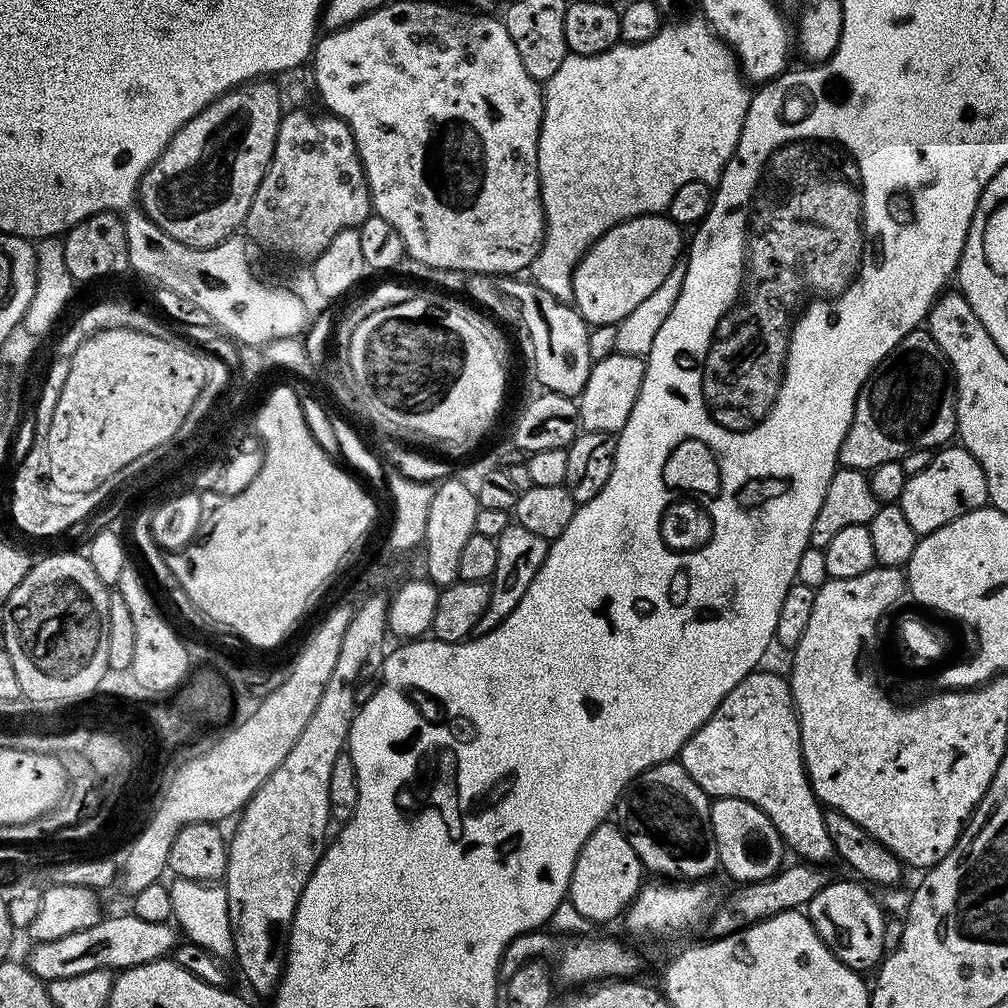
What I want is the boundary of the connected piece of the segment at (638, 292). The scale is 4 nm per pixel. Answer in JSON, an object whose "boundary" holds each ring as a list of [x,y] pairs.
{"boundary":[[[653,214],[650,216],[635,216],[632,220],[627,220],[622,222],[618,226],[614,226],[606,234],[602,234],[596,239],[592,244],[592,249],[584,255],[578,262],[578,266],[572,269],[572,300],[574,301],[574,307],[577,312],[579,312],[581,318],[584,319],[585,324],[589,326],[595,326],[598,324],[614,324],[619,325],[620,320],[627,321],[631,317],[632,313],[643,309],[645,305],[649,303],[655,297],[658,286],[662,286],[662,282],[666,282],[673,275],[672,272],[682,260],[682,253],[686,248],[686,240],[680,237],[680,232],[682,232],[681,225],[676,224],[673,220],[668,219],[667,215],[664,214]]]}

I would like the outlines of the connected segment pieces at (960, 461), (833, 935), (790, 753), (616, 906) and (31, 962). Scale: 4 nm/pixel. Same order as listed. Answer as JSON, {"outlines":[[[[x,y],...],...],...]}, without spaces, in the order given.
{"outlines":[[[[945,446],[935,453],[926,466],[926,470],[918,470],[918,474],[909,476],[906,486],[899,498],[902,514],[914,526],[920,536],[929,536],[934,530],[954,522],[967,512],[973,512],[989,503],[986,474],[982,474],[982,466],[962,446]]],[[[833,879],[822,890],[818,890],[818,894],[814,894],[806,906],[806,915],[818,938],[826,942],[838,962],[864,974],[867,968],[875,969],[886,955],[883,948],[886,913],[880,909],[879,902],[867,892],[869,889],[863,883],[852,880]]],[[[764,671],[751,672],[722,698],[714,714],[682,746],[678,763],[708,797],[742,798],[761,808],[801,861],[827,865],[834,853],[826,834],[825,809],[812,792],[804,766],[792,690],[785,677]]],[[[599,824],[594,834],[586,838],[574,862],[574,874],[570,878],[567,899],[570,904],[572,900],[577,914],[588,920],[612,920],[616,915],[619,917],[640,892],[640,872],[642,873],[642,865],[638,854],[634,854],[634,846],[630,846],[619,824]]],[[[131,914],[105,915],[94,926],[66,934],[66,938],[33,943],[32,953],[26,957],[26,963],[38,979],[47,982],[54,978],[74,978],[74,974],[86,974],[86,970],[123,970],[163,960],[175,949],[177,943],[178,932],[171,923],[142,922],[142,918]]]]}

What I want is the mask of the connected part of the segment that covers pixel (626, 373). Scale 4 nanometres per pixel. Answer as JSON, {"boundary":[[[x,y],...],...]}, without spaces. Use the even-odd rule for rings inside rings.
{"boundary":[[[617,350],[610,358],[602,358],[593,363],[586,378],[586,386],[578,397],[580,427],[585,432],[611,432],[618,434],[634,410],[634,402],[644,381],[645,357],[635,356],[631,350]]]}

